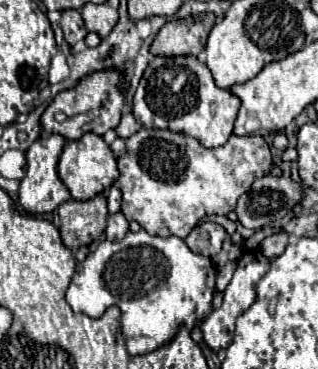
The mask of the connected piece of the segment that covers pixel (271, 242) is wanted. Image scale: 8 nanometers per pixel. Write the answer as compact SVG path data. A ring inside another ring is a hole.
M283 231L273 233L273 235L269 235L267 239L263 239L263 243L261 243L261 253L263 253L267 259L275 259L275 257L279 257L279 255L285 251L287 243L289 243L289 235L287 235L287 233L283 233Z

